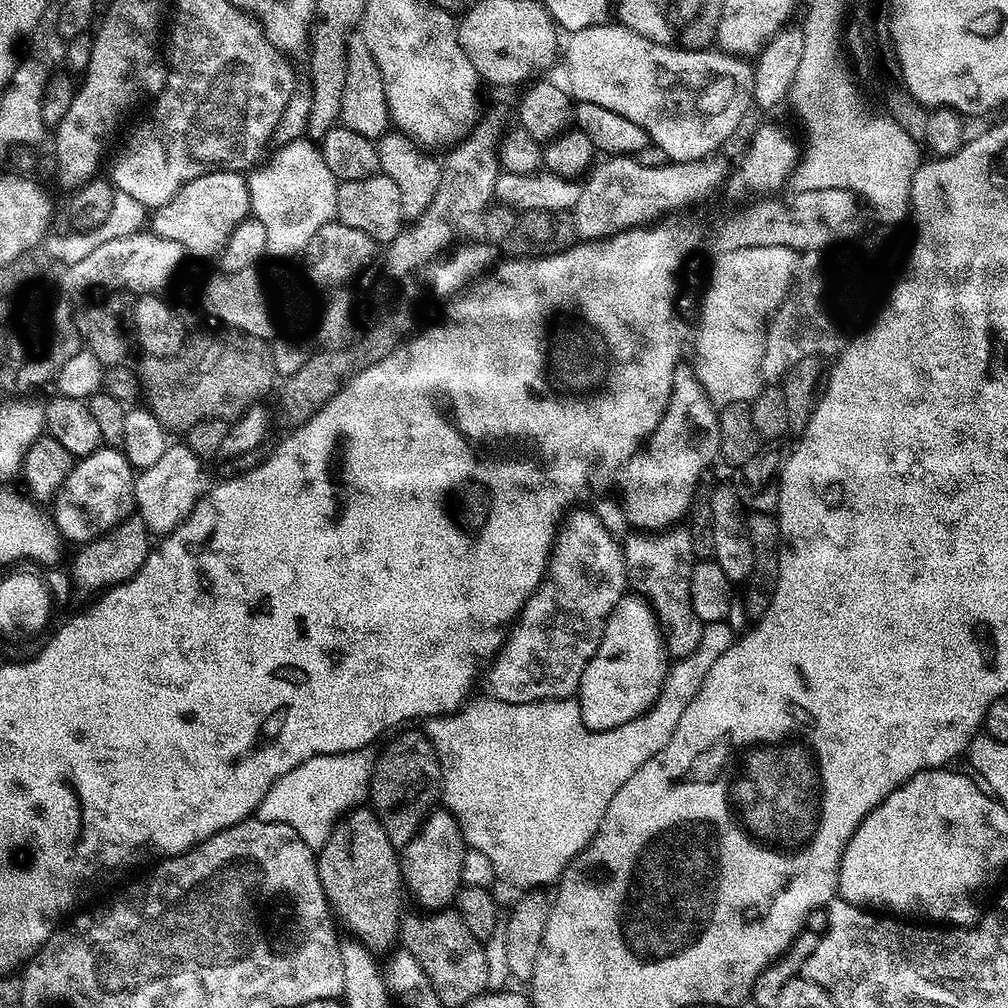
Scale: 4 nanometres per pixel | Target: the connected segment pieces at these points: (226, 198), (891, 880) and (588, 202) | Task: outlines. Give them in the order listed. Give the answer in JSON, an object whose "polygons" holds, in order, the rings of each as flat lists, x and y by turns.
{"polygons":[[[207,172,204,176,188,180,186,186,182,186,178,194,174,194,174,198,170,198,162,207,155,209,153,216,156,217,151,217,150,226,152,230,160,228,157,234,164,238,172,239,173,236,176,236,176,242,183,245,187,253,192,255,193,252,196,256,212,258,216,256,212,248,221,252,226,246,228,228,234,230,242,221,249,219,251,206,248,181,241,173]],[[947,767,926,768,923,772,911,776,901,788,895,788,895,790,860,823,858,830,849,838,848,845,844,851,844,857,840,863,840,883,838,885,839,899,844,900,847,904,863,906,868,910,887,910,889,913,899,914,904,918,919,918,921,921,935,922,940,926,972,926,979,921,982,915,982,909,985,907,984,899,1001,883,1002,878,994,878,994,882,988,882,988,884,986,884,988,874,990,874,992,870,978,868,978,854,964,854,964,852,962,852,962,846,950,846,950,780,954,780,954,770,949,770]],[[720,154,706,156,702,160,669,162,661,168,642,166,634,158,626,156,613,156,603,162,605,164,597,163,583,181,574,209,576,235,588,242,632,232,643,224,651,225,656,213,665,213,677,205,700,200,705,193,717,189,717,181,722,174,730,172,729,162,724,161]]]}

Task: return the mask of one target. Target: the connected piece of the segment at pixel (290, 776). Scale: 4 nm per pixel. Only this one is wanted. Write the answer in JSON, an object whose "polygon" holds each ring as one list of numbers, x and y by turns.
{"polygon":[[361,750,309,757,272,781,270,790,266,790,266,798,262,798,255,810,255,819,290,826,304,845,319,850,341,817,369,799,374,760,368,754]]}

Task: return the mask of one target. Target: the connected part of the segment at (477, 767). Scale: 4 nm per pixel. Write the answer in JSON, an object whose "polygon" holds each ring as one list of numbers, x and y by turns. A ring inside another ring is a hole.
{"polygon":[[719,620,713,624,704,624,700,629,700,637,698,638,698,644,694,646,694,650,690,650,690,654,679,657,669,667,668,676,664,679,664,685,660,691,660,697,653,702,652,707,638,718,610,730,590,731,582,722,580,701,576,698,535,700,532,704,511,704,495,698,487,698,488,700,469,699,463,706,449,711,447,714,433,715,427,721,429,724,423,725,422,731,428,737,428,743,436,761,440,763,443,807,451,812,452,817,455,818,465,841,471,847,482,850,486,854,486,858,490,858,490,862,494,862,494,870,501,881,509,880,512,884,521,884,521,889,524,890,531,886,555,885,573,857,585,848,600,831,600,823,604,820,606,806,610,802,610,798,614,798,614,794,624,785,626,778,630,778,630,774,634,774,634,770,638,770,638,766,642,766,647,760,654,758,654,754,658,754,658,750,662,750,666,746,666,742,670,742,674,730,678,726,678,718,682,718,682,714,686,714,686,706,690,704,694,694,698,694,702,682,706,682,706,674,710,674,710,666,714,666,714,662,718,662,718,658,731,646,733,639,734,629,728,622]]}

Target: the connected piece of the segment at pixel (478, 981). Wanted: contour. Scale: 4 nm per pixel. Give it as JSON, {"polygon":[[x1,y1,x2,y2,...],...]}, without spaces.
{"polygon":[[436,910,424,917,405,915,400,922,398,940,404,949,418,958,418,966,422,966,426,978,430,978,430,986,434,986,445,1006,461,1006,488,988,484,945,470,934,470,926,466,926,459,912]]}

